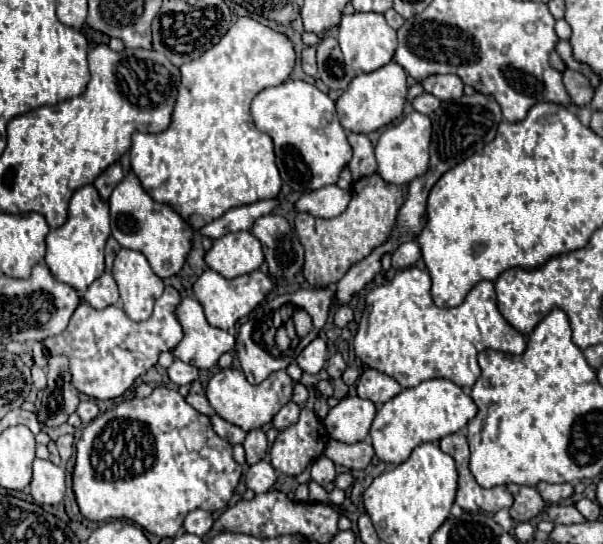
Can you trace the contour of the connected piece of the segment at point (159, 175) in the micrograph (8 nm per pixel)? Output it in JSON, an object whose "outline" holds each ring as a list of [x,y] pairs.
{"outline":[[[237,17],[217,45],[205,51],[199,59],[181,65],[181,89],[169,129],[157,135],[133,135],[133,145],[129,151],[131,169],[139,177],[145,191],[159,203],[169,203],[193,229],[201,229],[205,223],[219,219],[233,207],[275,199],[281,189],[281,177],[275,165],[273,139],[255,127],[249,105],[265,87],[285,83],[293,69],[295,49],[287,35],[255,21],[253,17]]]}

